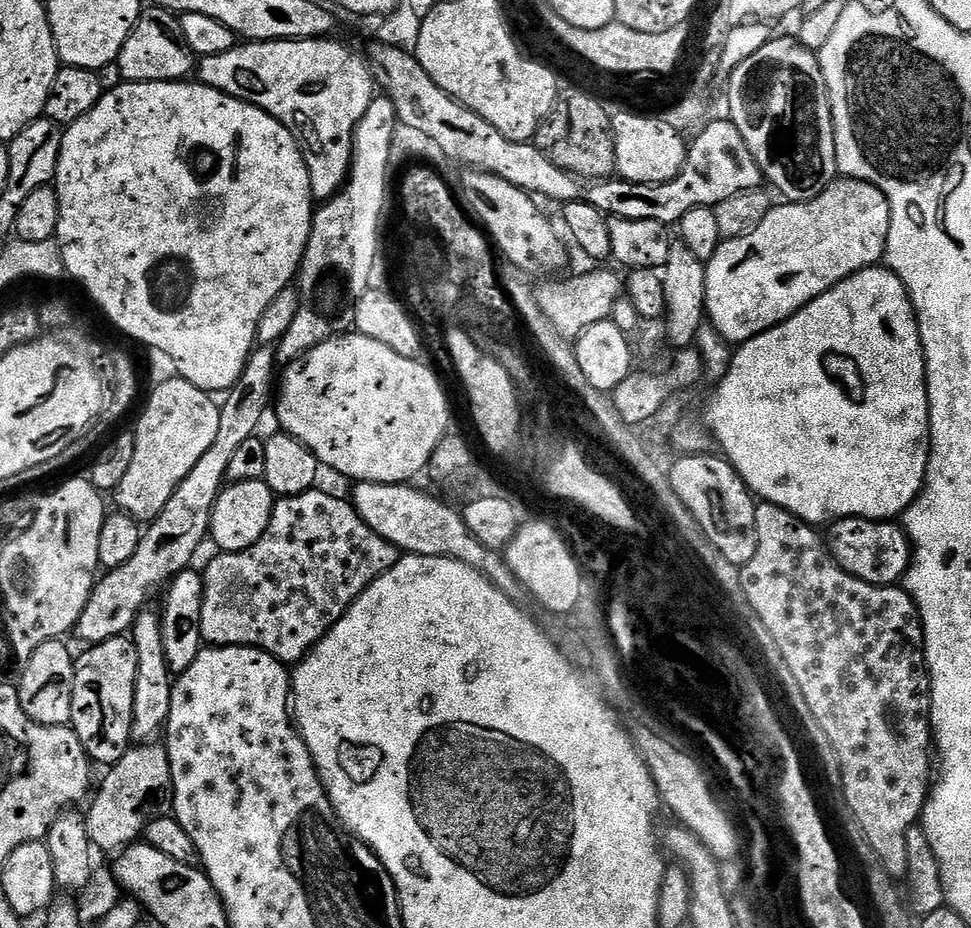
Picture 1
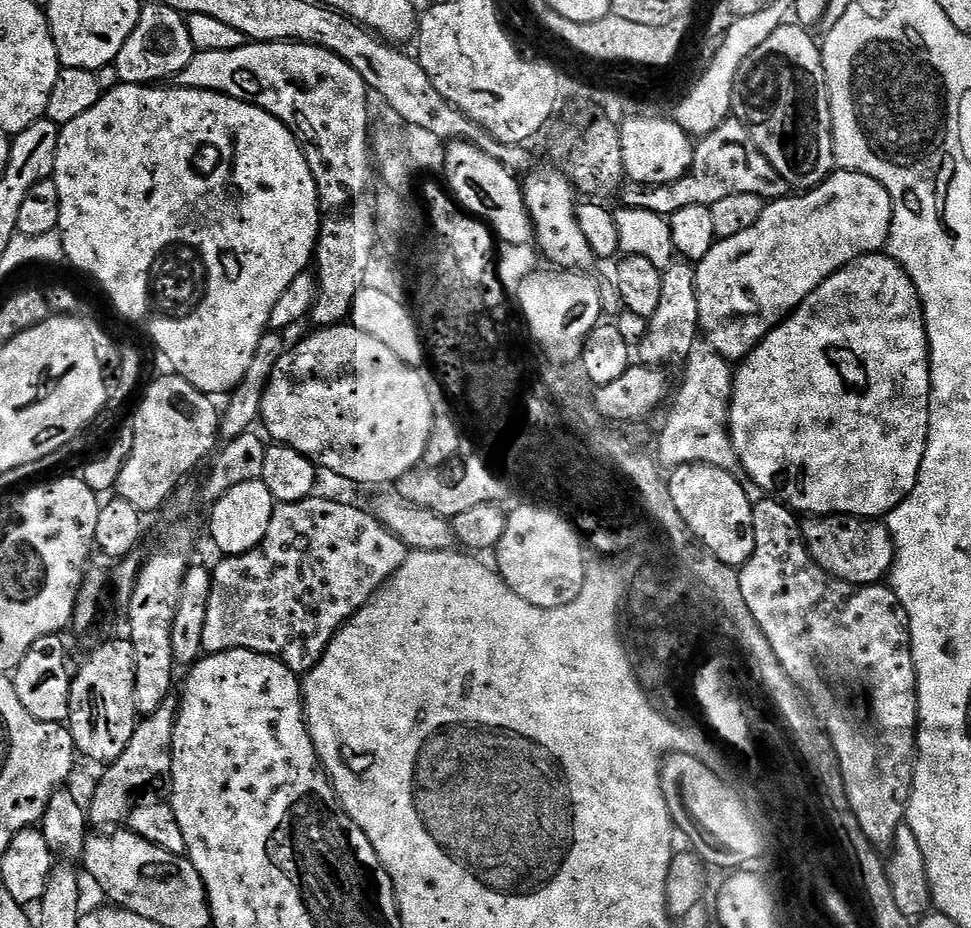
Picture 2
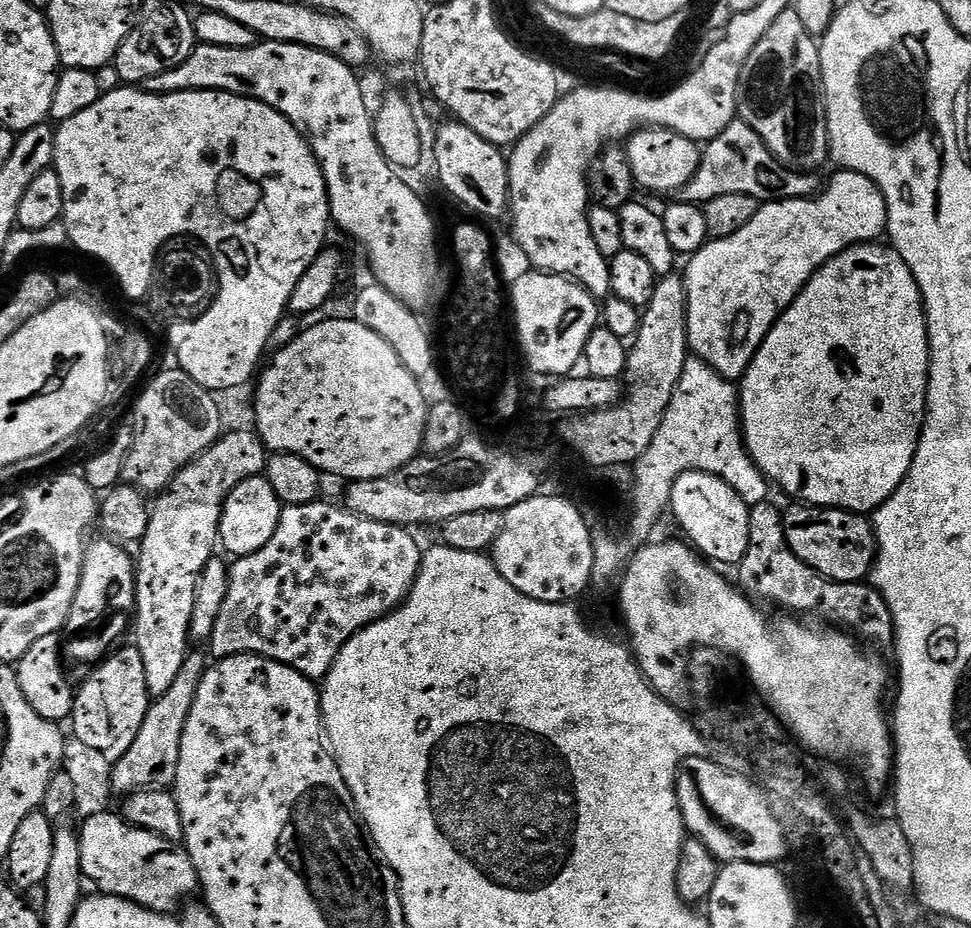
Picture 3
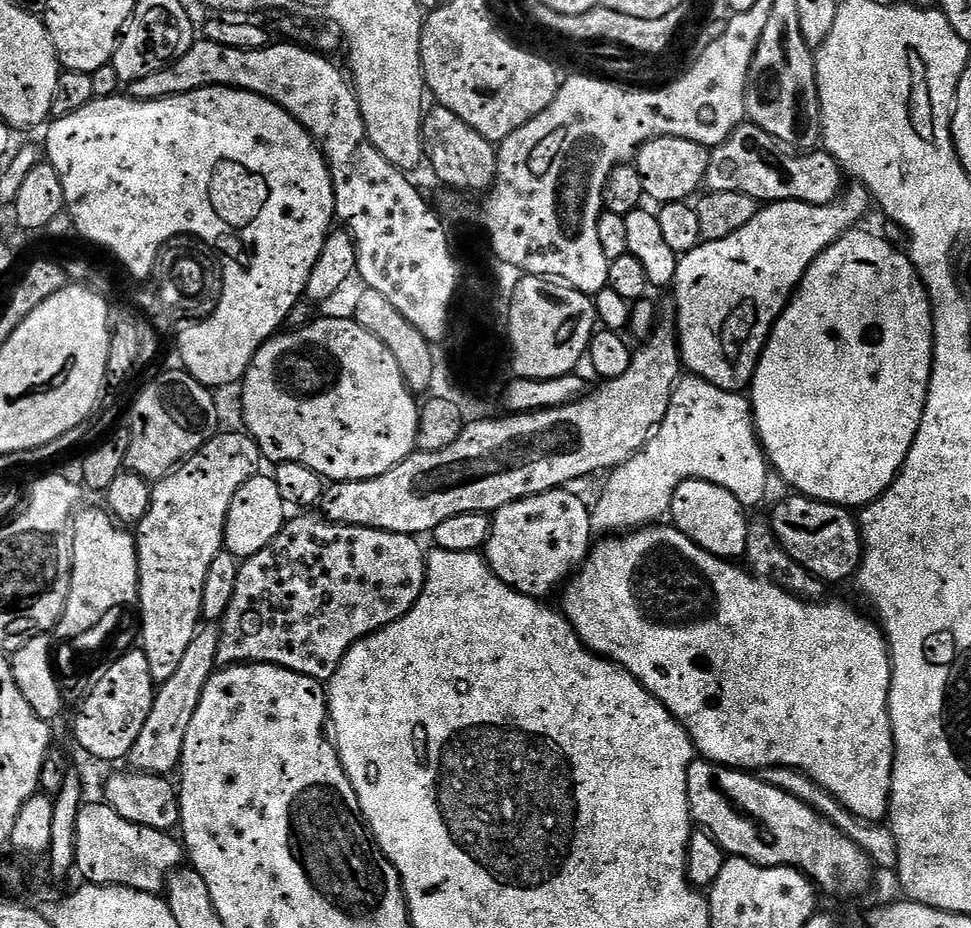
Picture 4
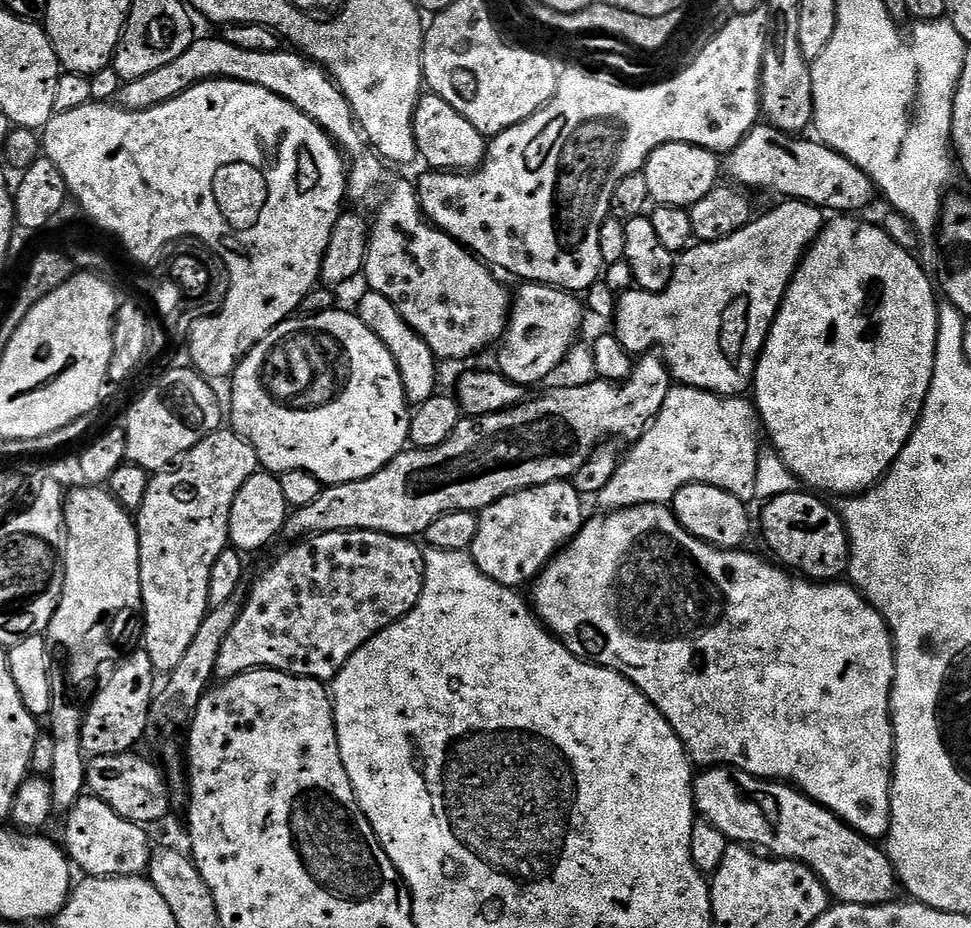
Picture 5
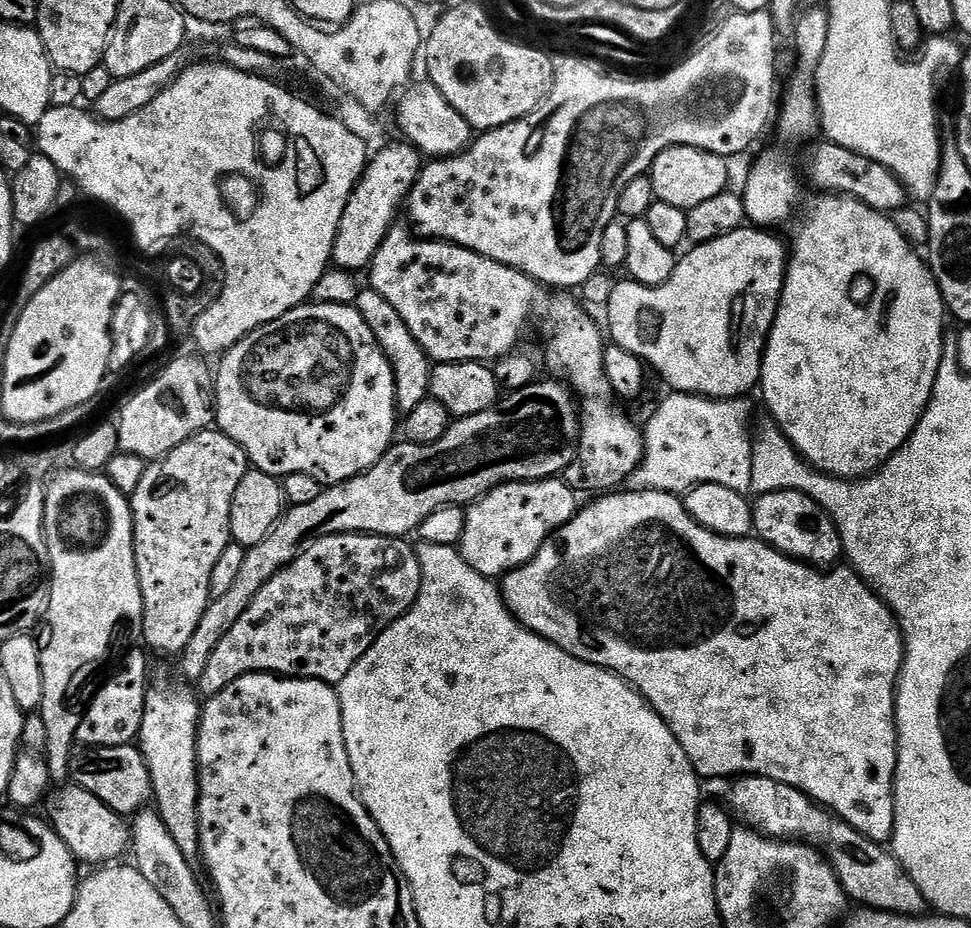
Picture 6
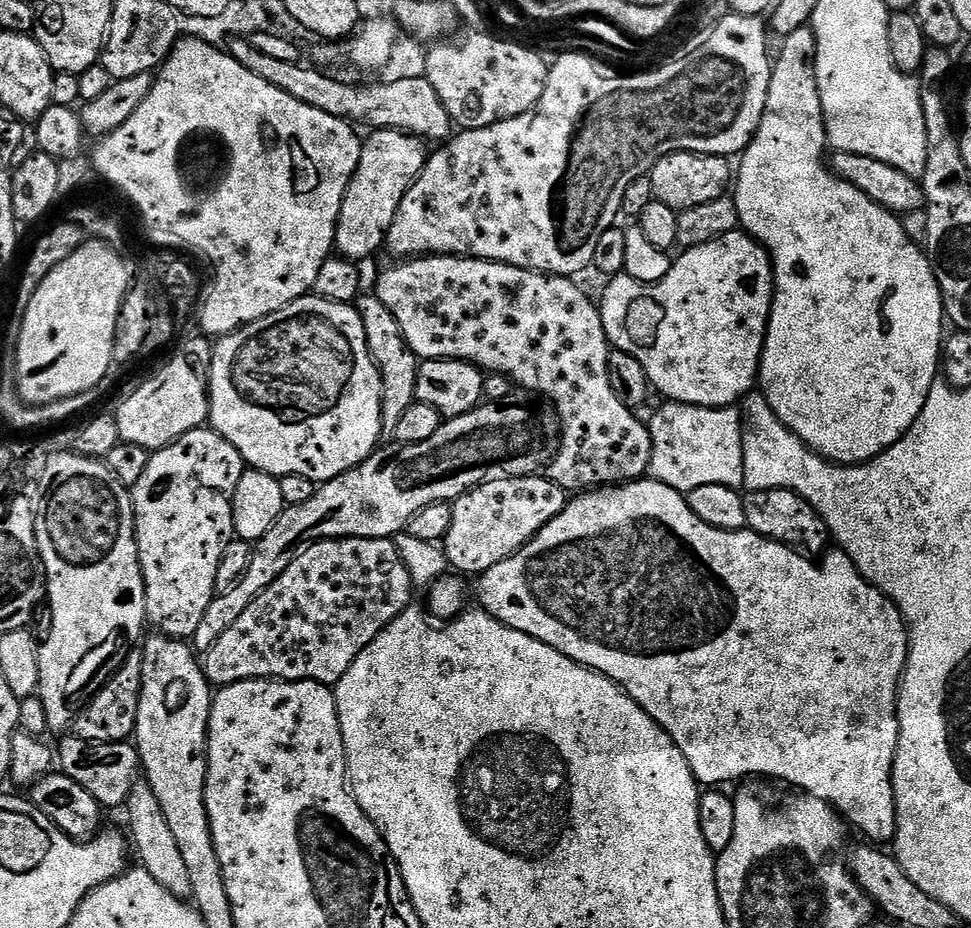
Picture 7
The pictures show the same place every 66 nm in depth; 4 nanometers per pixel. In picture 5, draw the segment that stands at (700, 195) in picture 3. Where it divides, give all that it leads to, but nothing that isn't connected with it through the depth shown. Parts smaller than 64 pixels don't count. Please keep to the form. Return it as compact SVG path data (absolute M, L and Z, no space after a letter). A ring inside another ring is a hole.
M767 122L757 123L746 138L723 157L723 175L737 180L732 181L737 185L745 184L740 185L745 189L765 188L768 192L777 192L780 198L805 200L821 210L832 211L832 214L856 214L859 208L877 199L876 184L854 162L850 162L850 158L838 154L819 139L800 139L804 138L779 132Z

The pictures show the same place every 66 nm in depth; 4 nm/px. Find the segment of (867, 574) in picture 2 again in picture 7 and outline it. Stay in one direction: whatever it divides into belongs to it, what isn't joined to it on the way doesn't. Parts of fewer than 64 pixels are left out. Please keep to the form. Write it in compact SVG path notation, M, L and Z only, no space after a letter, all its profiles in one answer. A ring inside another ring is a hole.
M781 488L754 490L744 496L744 505L748 528L760 536L784 544L787 548L797 549L809 558L819 557L829 551L830 533L826 522L820 517L818 510L814 510L814 506L806 502L806 498Z

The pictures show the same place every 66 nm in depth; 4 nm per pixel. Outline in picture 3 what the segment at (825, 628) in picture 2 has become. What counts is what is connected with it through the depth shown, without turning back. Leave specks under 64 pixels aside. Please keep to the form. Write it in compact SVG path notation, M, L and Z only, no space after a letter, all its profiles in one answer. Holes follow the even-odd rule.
M772 502L751 505L748 513L750 546L746 546L746 554L738 565L740 571L738 584L753 601L761 605L773 604L776 608L785 608L788 614L799 614L801 617L817 616L818 619L828 623L825 625L835 626L840 630L857 628L861 641L873 640L876 644L888 645L893 643L896 634L894 618L890 614L886 598L882 598L878 589L868 582L859 584L832 582L818 574L818 570L806 566L806 562L802 562L802 558L798 558L794 550L790 550L784 533L781 509L776 509Z

